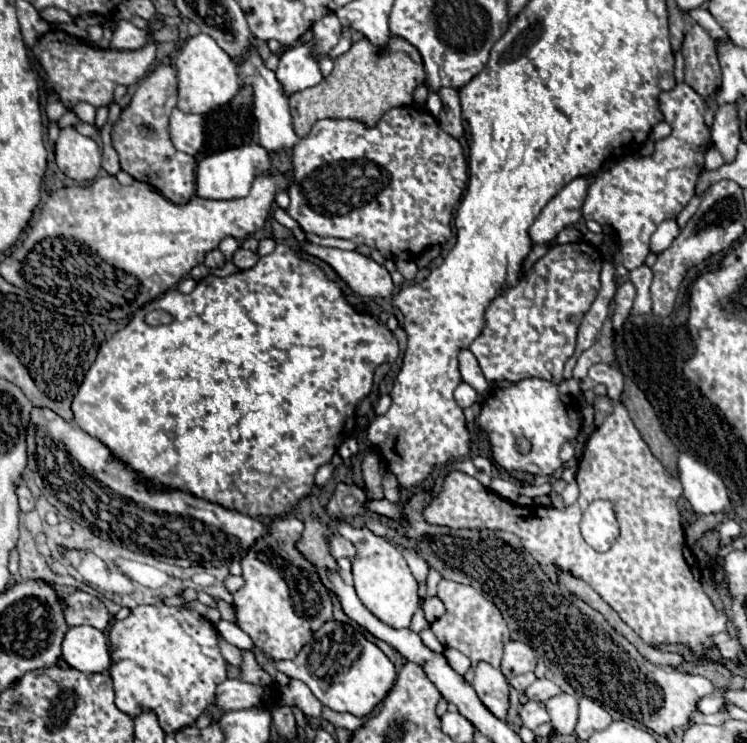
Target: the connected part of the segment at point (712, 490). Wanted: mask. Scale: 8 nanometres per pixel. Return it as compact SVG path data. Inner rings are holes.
M689 454L679 456L683 496L697 514L717 514L730 506L727 487L719 474Z

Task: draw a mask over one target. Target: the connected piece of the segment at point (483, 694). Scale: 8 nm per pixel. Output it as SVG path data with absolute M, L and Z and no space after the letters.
M479 662L475 666L475 678L473 678L473 688L481 702L501 720L507 716L509 708L509 684L501 670L489 666L487 662Z

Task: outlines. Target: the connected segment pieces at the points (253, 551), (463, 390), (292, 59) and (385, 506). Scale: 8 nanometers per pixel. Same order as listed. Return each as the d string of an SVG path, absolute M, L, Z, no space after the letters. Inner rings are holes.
M295 516L271 518L265 538L259 538L241 558L245 584L233 594L237 626L275 660L295 658L333 612L333 602L315 566L297 548L301 534L303 522Z
M461 382L461 384L455 388L455 400L457 400L457 404L459 404L461 408L469 408L469 406L473 406L473 404L477 402L477 392L475 392L469 384Z
M305 42L301 46L293 46L285 50L279 58L279 66L275 70L285 96L295 94L297 90L305 90L323 80L319 72L319 64L311 58L313 42Z
M369 498L367 504L369 504L369 508L371 508L373 512L377 512L377 514L381 514L381 516L389 516L389 518L399 518L399 516L401 516L401 514L399 514L401 508L399 508L397 504L393 504L393 502L389 502L387 498L381 498L381 500Z

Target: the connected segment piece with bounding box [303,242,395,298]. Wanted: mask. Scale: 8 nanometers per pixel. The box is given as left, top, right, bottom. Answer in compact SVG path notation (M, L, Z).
M303 244L303 250L329 262L333 270L359 294L367 298L389 298L395 290L391 274L385 266L359 254L337 248L323 248L317 244Z

